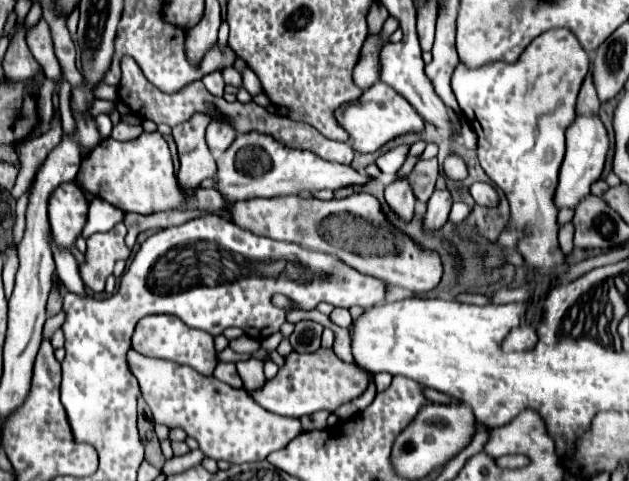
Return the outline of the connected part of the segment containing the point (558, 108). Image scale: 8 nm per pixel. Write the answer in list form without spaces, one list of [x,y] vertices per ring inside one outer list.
[[[551,29],[535,37],[515,63],[493,61],[485,67],[471,69],[465,63],[457,63],[451,89],[465,113],[465,119],[477,131],[477,155],[483,171],[489,179],[503,189],[511,205],[509,227],[527,227],[531,233],[519,243],[519,253],[535,275],[551,275],[563,261],[557,243],[557,207],[553,205],[553,193],[557,187],[557,173],[565,155],[565,129],[575,119],[575,101],[581,83],[589,71],[589,57],[577,37],[569,29]]]

